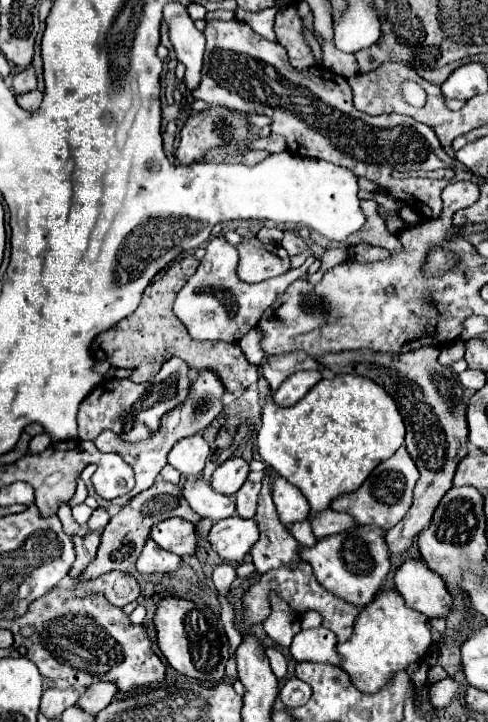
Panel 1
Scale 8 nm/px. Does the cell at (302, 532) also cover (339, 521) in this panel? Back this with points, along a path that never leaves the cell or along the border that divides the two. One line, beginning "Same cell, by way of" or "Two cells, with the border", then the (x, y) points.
Two cells, with the border (306, 520), (309, 521), (309, 523), (311, 524), (313, 535), (315, 535), (317, 539)

